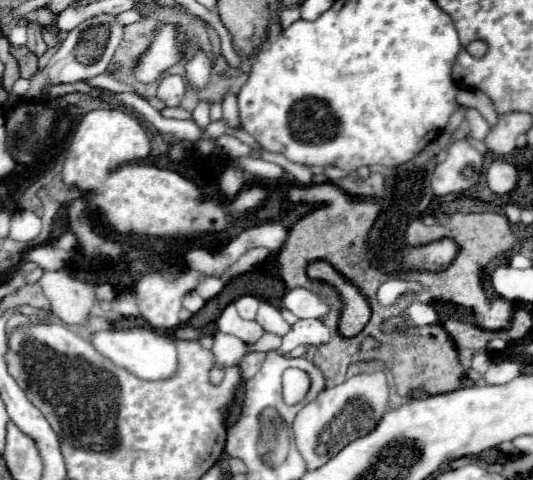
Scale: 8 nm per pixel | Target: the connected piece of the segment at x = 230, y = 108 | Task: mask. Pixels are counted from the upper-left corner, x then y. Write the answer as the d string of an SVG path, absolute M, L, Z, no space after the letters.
M227 94L225 100L223 100L223 120L229 128L239 128L241 122L239 122L239 108L237 108L237 98Z

